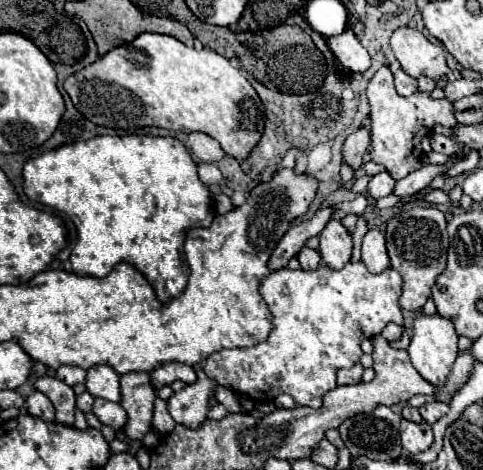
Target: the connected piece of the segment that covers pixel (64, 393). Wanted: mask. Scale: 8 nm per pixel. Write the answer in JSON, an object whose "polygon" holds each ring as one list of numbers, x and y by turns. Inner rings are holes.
{"polygon":[[40,377,36,381,36,391,44,393,56,407,56,419,62,423,74,423,74,409,76,409,76,395,70,385,56,377]]}

